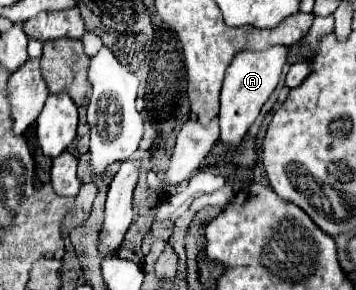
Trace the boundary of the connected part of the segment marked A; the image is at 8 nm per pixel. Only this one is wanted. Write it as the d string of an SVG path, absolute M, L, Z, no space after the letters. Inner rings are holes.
M277 45L269 47L265 51L241 51L233 61L229 63L229 71L225 73L223 89L221 89L221 113L219 113L219 123L221 123L221 141L225 145L237 147L245 133L249 131L251 123L259 115L263 103L269 99L273 89L279 83L281 77L281 67L287 61L287 47Z

